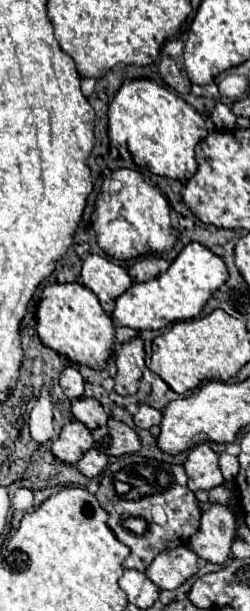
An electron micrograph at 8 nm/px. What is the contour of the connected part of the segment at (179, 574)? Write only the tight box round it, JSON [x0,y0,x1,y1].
[145,545,199,589]

